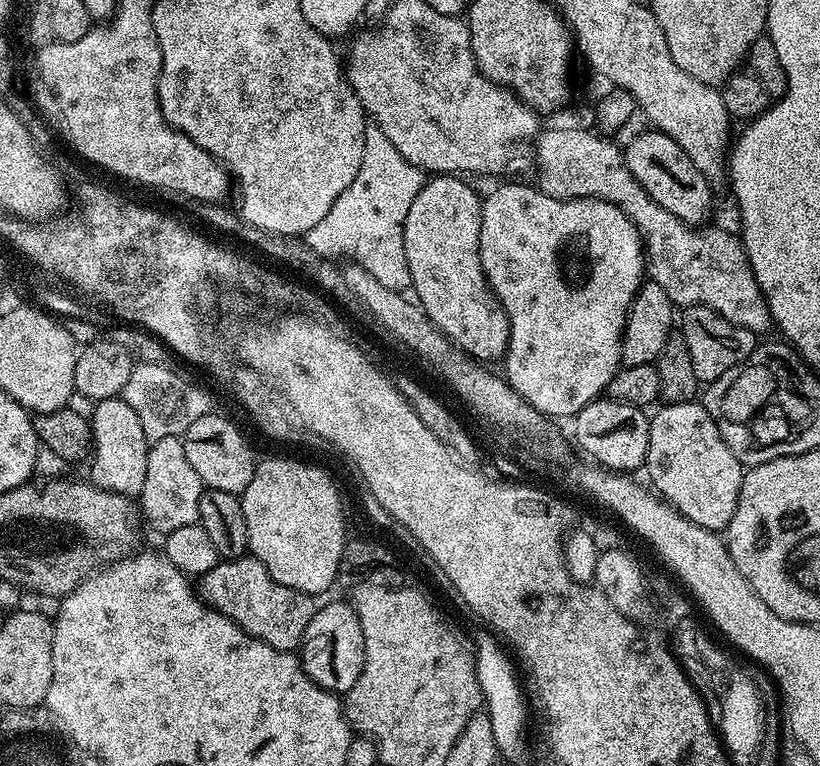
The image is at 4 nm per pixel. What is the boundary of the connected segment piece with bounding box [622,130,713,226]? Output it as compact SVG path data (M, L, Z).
M647 130L640 132L627 145L622 148L622 163L634 174L634 178L650 194L662 210L670 210L674 218L678 218L684 224L700 226L712 212L712 188L713 185L704 177L702 170L690 162L690 154L674 142L664 132L659 130Z

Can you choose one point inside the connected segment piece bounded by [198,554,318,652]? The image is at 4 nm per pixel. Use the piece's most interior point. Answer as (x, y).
(242, 590)

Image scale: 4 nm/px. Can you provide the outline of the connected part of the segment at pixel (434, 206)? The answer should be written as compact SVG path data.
M456 174L433 175L424 183L422 190L418 190L414 202L410 202L410 214L406 214L404 219L404 253L412 279L410 288L416 291L415 299L433 326L448 336L461 352L477 362L500 362L508 351L508 315L493 294L480 261L482 196L464 180L467 179Z

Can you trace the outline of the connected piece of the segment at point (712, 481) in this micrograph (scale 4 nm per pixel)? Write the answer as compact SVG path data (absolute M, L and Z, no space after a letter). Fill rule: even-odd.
M665 403L663 407L657 407L648 422L650 442L646 469L652 479L651 487L656 487L655 491L666 498L667 503L698 526L723 533L738 506L745 465L736 459L730 446L726 446L703 403Z

